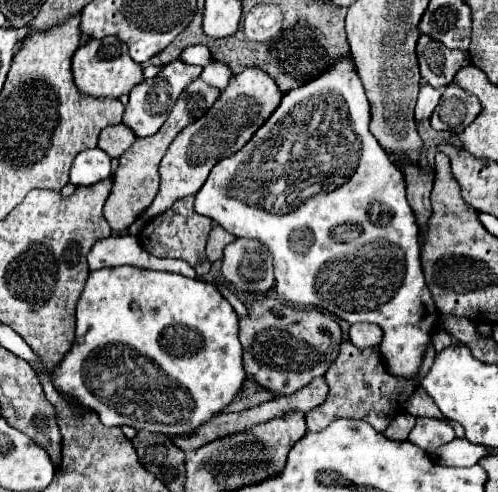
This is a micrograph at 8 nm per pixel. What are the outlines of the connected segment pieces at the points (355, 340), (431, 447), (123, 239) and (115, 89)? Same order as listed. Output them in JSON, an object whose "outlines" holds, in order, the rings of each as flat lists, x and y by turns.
{"outlines":[[[351,324,349,328,349,342,355,344,357,348,371,348,371,342,381,342,383,332,377,324]],[[417,418,413,430,409,432,409,442,429,454,443,444,443,438,455,438,455,432,449,424,435,418]],[[117,234,117,236,107,236,99,242,93,244,89,256,87,256,89,270,99,270,107,266,137,266,137,268,149,268,149,270,165,270,165,272,175,272,187,278,197,278,195,270,185,262,185,260,161,260,145,252,141,248,139,240,131,234]],[[107,36,105,40,89,40,73,56,73,78,81,92,97,96,97,98,119,98,121,94,129,94,133,86,143,82,143,66,133,62,127,44,117,40,117,36]]]}

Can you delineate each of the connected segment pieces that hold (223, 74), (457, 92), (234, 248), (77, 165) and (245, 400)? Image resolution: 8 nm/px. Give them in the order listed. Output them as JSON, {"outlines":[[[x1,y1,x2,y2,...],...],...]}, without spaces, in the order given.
{"outlines":[[[211,62,209,66,203,68,201,78,203,78,207,84,213,84,213,86,217,86,219,90,223,90,223,88,229,84,229,80,231,80,231,72,229,72,229,66,219,64,219,62]],[[449,84,443,88,441,100,431,116,431,126,439,132,459,134,469,126,481,112,481,102,471,92]],[[237,238,225,246,221,272,225,282,241,292,265,294,275,282,271,252,259,240,249,238]],[[91,148,81,152,69,172,69,182,73,186,91,186,111,176,111,160,103,150]],[[247,378,245,384,241,386,241,396,237,396,237,400,233,400,233,404,229,404,229,408,225,408,225,412,241,412,241,410,259,406,271,398,273,398,273,394,269,390,253,384,253,380]]]}

